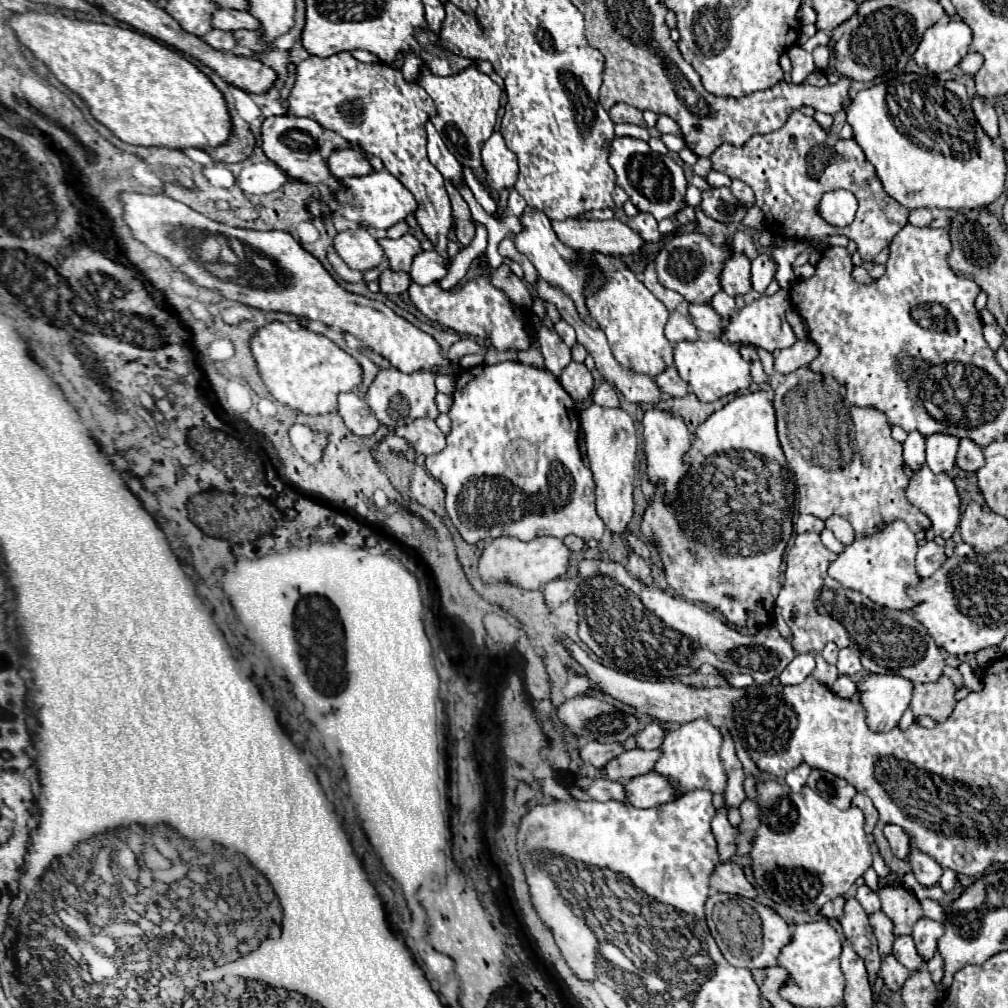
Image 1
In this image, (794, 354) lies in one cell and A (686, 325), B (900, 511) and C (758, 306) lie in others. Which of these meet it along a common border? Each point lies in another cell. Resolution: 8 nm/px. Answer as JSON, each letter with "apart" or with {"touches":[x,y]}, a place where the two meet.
{"A":"apart","B":{"touches":[796,369]},"C":{"touches":[789,346]}}

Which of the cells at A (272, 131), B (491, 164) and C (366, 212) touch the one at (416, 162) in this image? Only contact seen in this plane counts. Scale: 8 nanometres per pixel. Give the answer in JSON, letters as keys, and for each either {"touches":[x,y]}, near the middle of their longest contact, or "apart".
{"A":{"touches":[308,117]},"B":"apart","C":{"touches":[404,186]}}

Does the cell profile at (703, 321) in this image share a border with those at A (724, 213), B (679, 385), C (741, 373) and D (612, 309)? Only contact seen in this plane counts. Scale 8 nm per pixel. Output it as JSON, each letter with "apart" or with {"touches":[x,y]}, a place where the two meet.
{"A":"apart","B":"apart","C":{"touches":[713,336]},"D":"apart"}

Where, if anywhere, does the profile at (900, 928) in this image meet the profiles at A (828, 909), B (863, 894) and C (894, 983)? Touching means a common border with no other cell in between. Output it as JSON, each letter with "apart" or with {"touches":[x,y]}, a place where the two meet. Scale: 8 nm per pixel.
{"A":"apart","B":{"touches":[879,900]},"C":"apart"}

